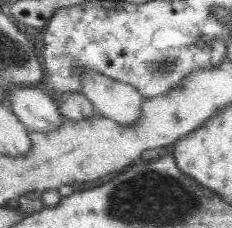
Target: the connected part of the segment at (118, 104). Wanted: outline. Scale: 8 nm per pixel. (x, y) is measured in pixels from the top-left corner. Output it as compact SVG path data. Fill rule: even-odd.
M75 64L71 69L75 71L83 94L92 102L96 112L118 123L134 123L134 119L138 119L144 98L136 88L85 65Z

